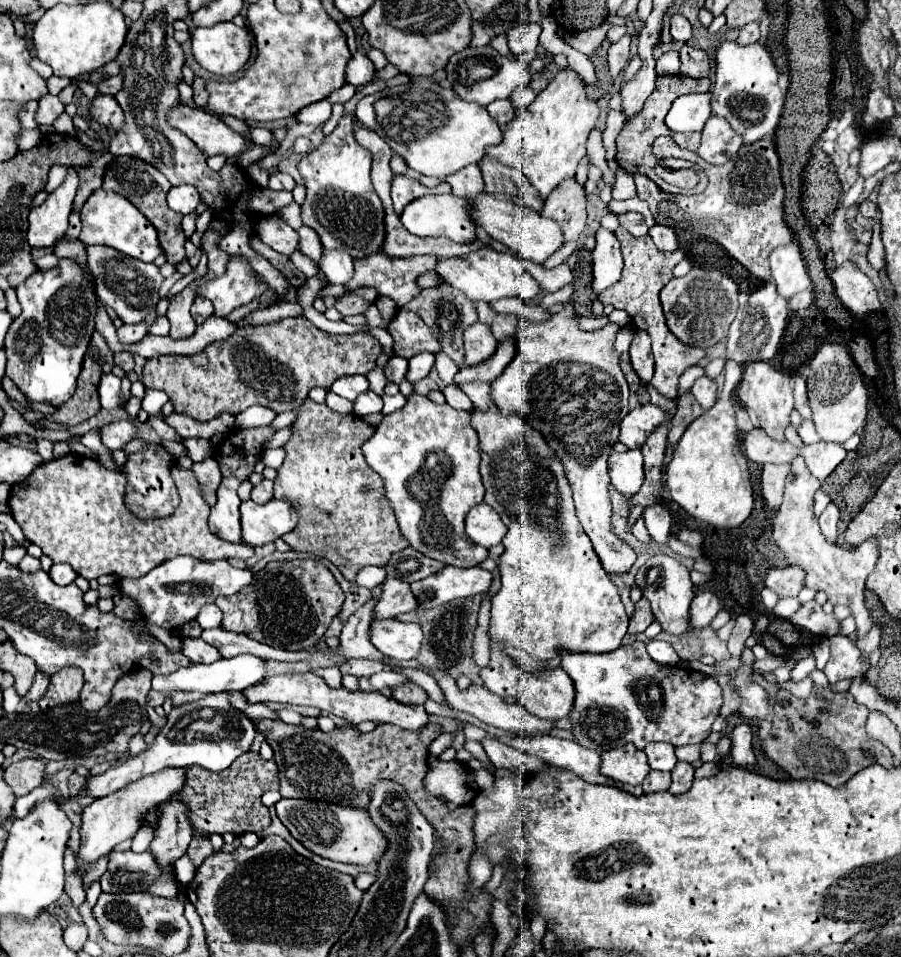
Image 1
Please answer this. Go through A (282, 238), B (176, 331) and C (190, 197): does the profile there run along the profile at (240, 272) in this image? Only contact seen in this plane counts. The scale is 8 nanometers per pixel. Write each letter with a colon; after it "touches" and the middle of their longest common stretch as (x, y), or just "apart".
A: apart
B: touches (195, 288)
C: apart

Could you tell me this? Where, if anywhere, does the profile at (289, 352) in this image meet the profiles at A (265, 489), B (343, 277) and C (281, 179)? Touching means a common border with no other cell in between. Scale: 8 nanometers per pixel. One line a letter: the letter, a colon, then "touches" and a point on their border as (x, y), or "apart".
A: apart
B: apart
C: apart

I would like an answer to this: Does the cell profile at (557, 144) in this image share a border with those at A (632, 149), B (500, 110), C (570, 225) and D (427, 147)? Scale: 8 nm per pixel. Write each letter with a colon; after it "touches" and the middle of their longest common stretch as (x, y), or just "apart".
A: apart
B: touches (511, 121)
C: touches (557, 186)
D: touches (495, 144)

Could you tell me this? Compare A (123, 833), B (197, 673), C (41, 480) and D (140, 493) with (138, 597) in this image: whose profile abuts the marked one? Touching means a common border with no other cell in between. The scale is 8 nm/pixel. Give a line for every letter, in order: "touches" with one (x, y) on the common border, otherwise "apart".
A: apart
B: apart
C: touches (172, 558)
D: apart

